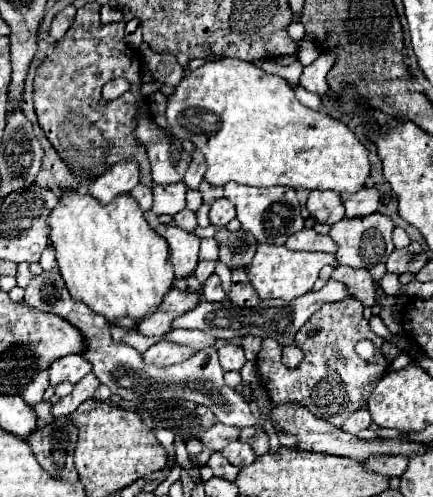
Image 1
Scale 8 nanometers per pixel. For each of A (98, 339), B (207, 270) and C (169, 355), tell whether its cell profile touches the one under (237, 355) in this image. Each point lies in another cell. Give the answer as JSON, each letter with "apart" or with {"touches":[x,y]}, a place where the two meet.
{"A":{"touches":[219,362]},"B":"apart","C":"apart"}

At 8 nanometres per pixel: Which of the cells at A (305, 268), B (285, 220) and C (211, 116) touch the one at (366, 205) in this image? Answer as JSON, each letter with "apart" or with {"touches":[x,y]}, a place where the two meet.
{"A":"apart","B":"apart","C":{"touches":[353,191]}}

